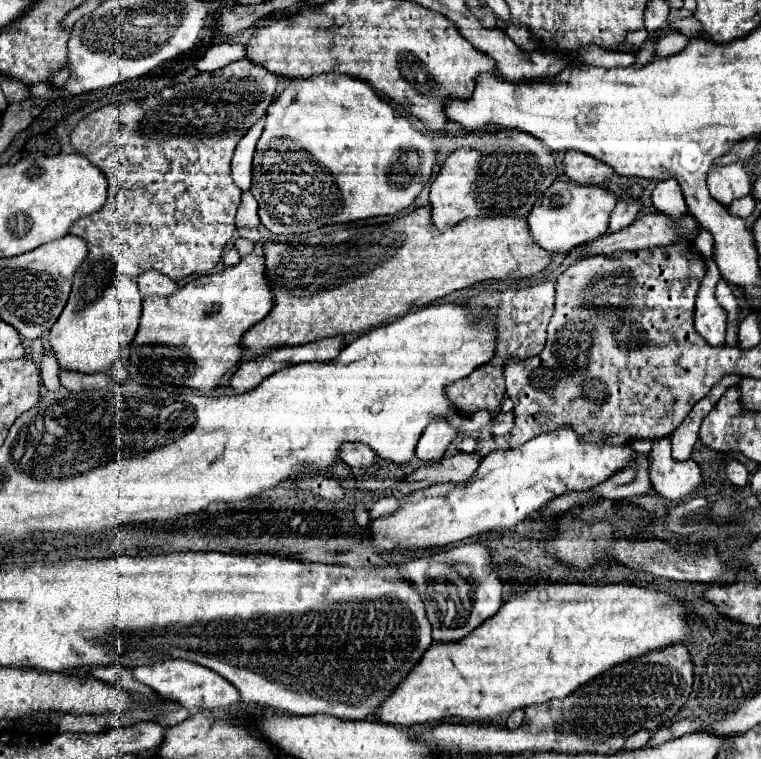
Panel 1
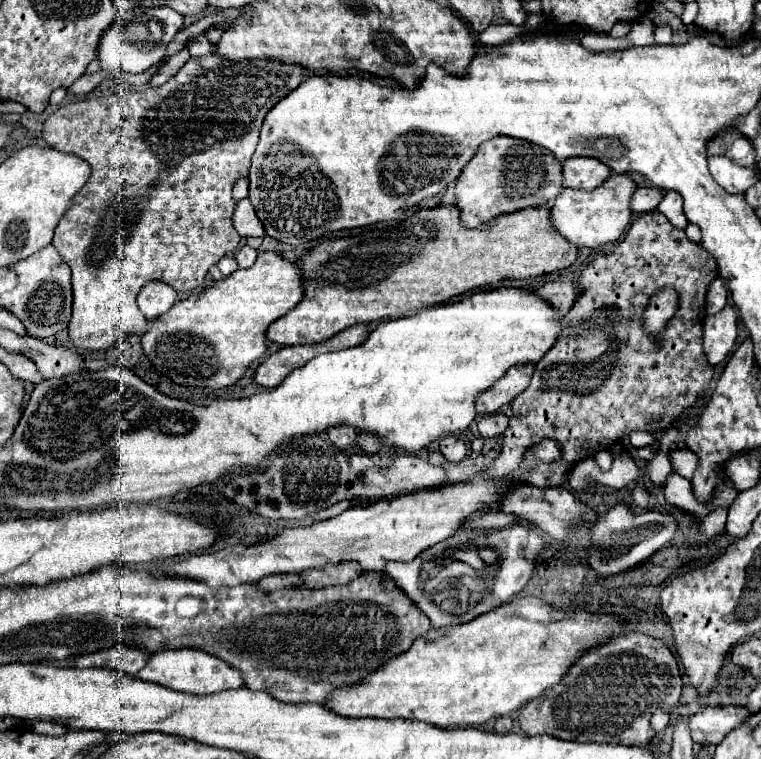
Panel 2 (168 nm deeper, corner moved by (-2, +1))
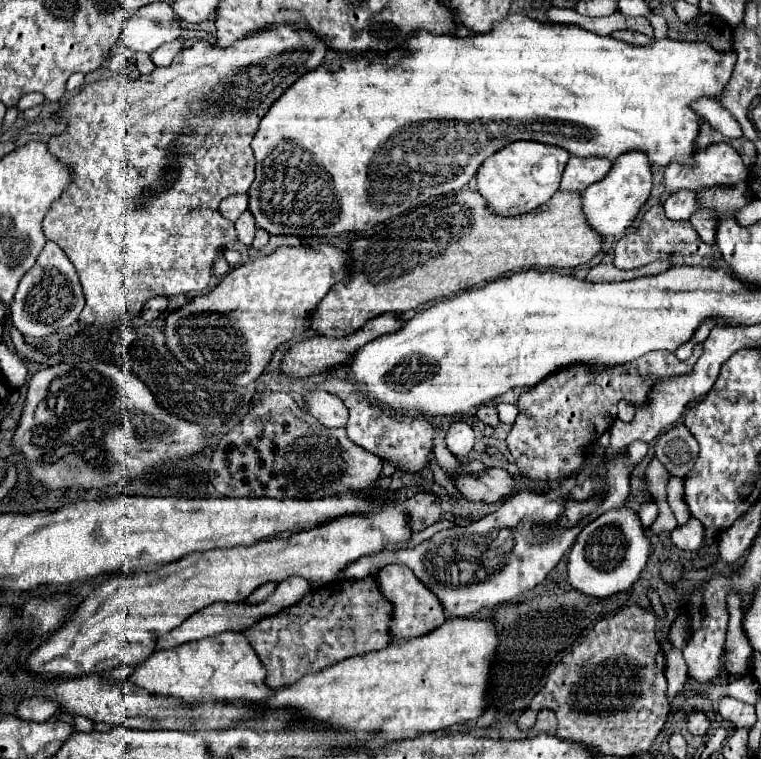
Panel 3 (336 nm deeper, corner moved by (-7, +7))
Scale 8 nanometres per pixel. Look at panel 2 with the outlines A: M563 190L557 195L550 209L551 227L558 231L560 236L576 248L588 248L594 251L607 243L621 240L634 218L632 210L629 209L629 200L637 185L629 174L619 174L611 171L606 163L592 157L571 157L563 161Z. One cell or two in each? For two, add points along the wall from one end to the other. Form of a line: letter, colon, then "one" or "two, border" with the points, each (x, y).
A: two, border (612, 171), (596, 188), (591, 190), (563, 188)

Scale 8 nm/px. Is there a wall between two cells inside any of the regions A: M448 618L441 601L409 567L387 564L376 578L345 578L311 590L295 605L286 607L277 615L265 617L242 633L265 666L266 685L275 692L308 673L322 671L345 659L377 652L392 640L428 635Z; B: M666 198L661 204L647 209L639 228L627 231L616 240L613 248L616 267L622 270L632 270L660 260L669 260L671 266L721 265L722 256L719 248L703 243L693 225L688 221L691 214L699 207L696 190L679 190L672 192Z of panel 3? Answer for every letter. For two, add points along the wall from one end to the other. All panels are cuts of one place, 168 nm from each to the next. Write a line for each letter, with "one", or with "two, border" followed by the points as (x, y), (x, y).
A: two, border (376, 578), (375, 582), (378, 590), (391, 606), (388, 633), (392, 639)
B: two, border (661, 203), (663, 212), (667, 217), (673, 220), (687, 220)

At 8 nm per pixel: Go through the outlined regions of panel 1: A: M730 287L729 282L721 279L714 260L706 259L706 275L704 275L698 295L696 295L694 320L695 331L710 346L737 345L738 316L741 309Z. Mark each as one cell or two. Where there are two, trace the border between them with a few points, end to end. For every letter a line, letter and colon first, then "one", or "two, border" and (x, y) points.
A: two, border (721, 279), (715, 286), (714, 295), (717, 303), (726, 312), (726, 344)

